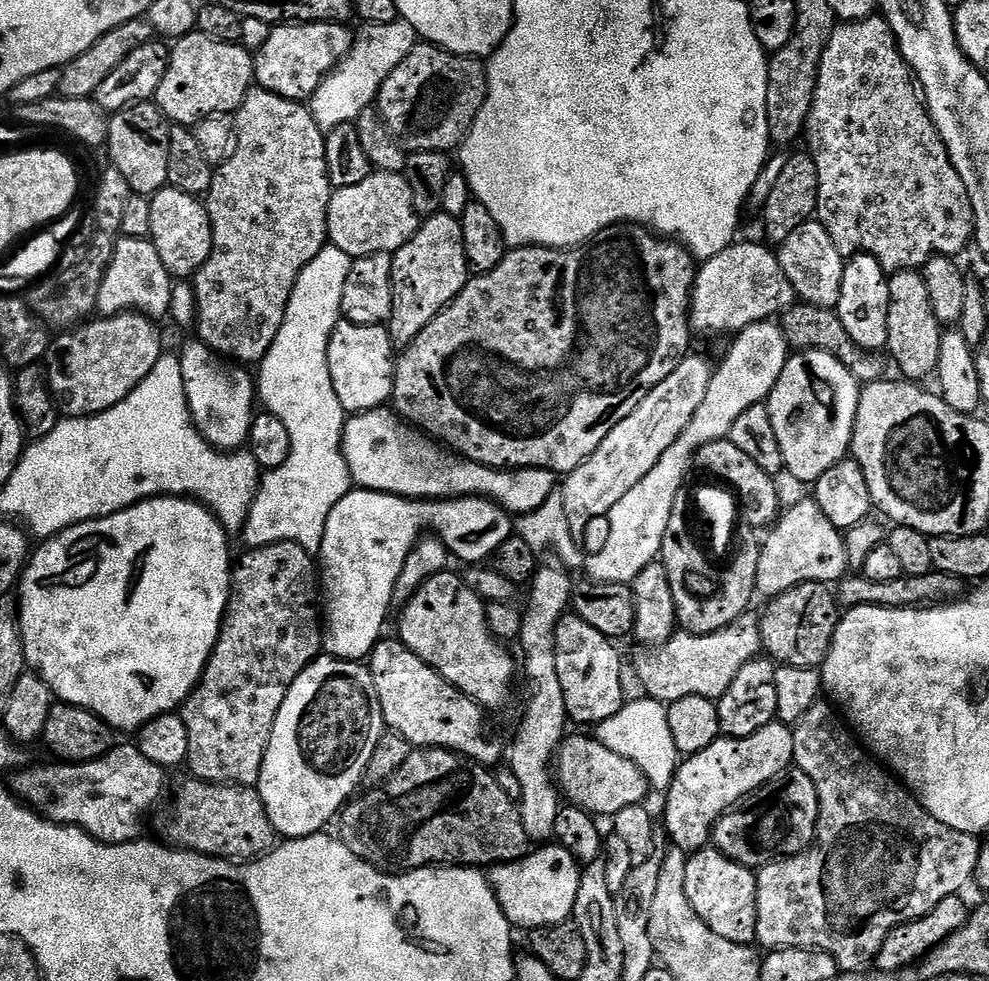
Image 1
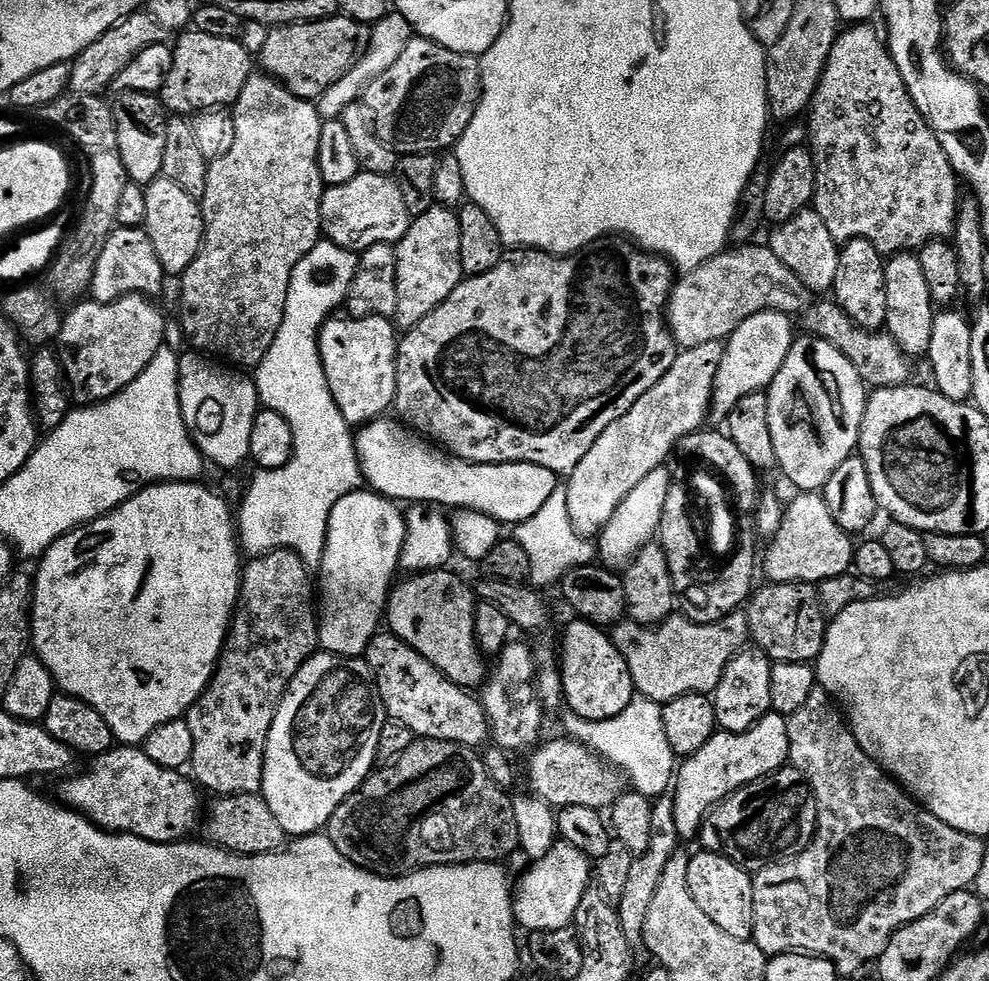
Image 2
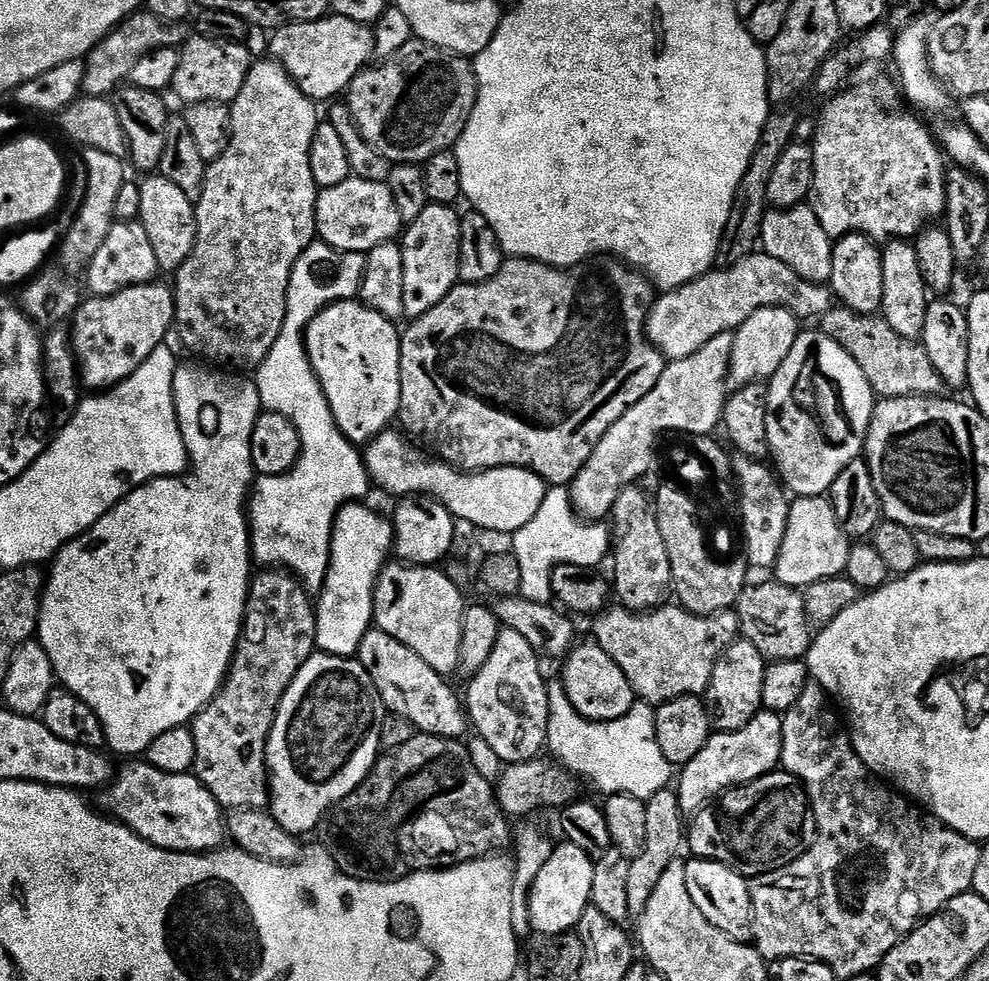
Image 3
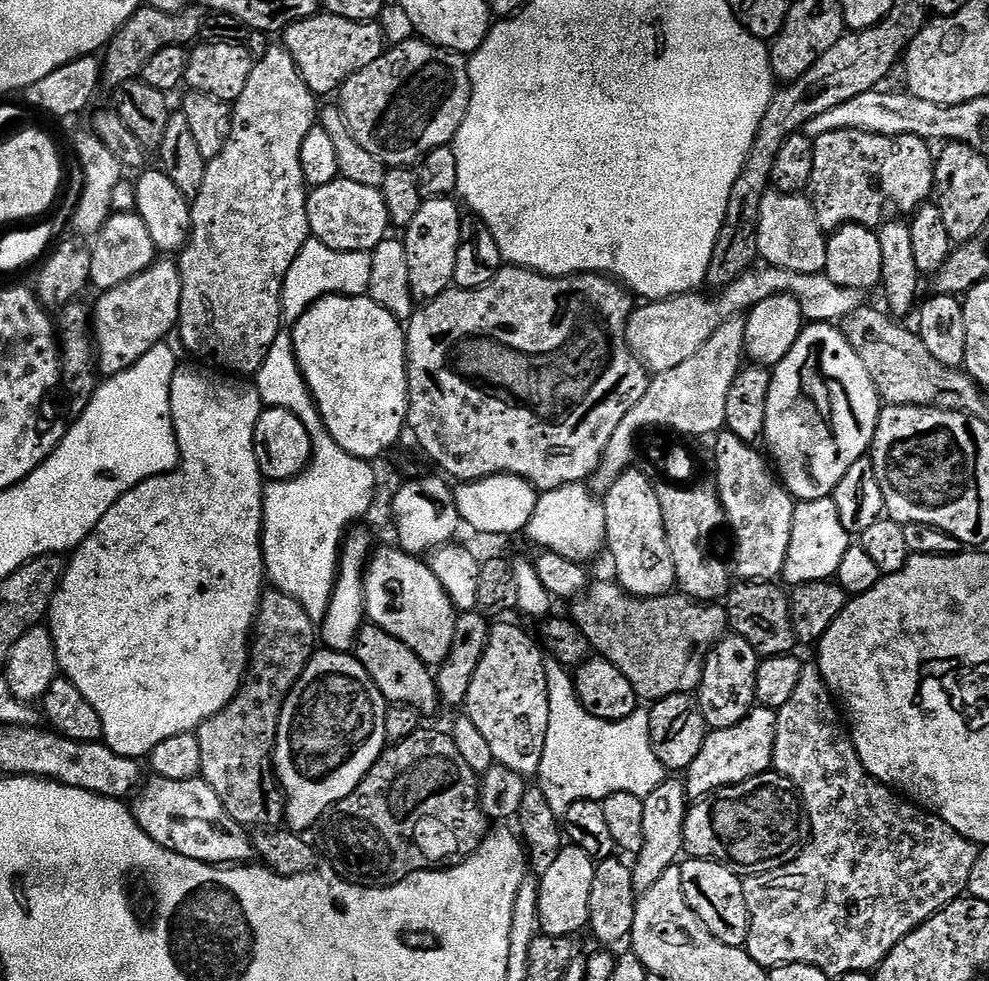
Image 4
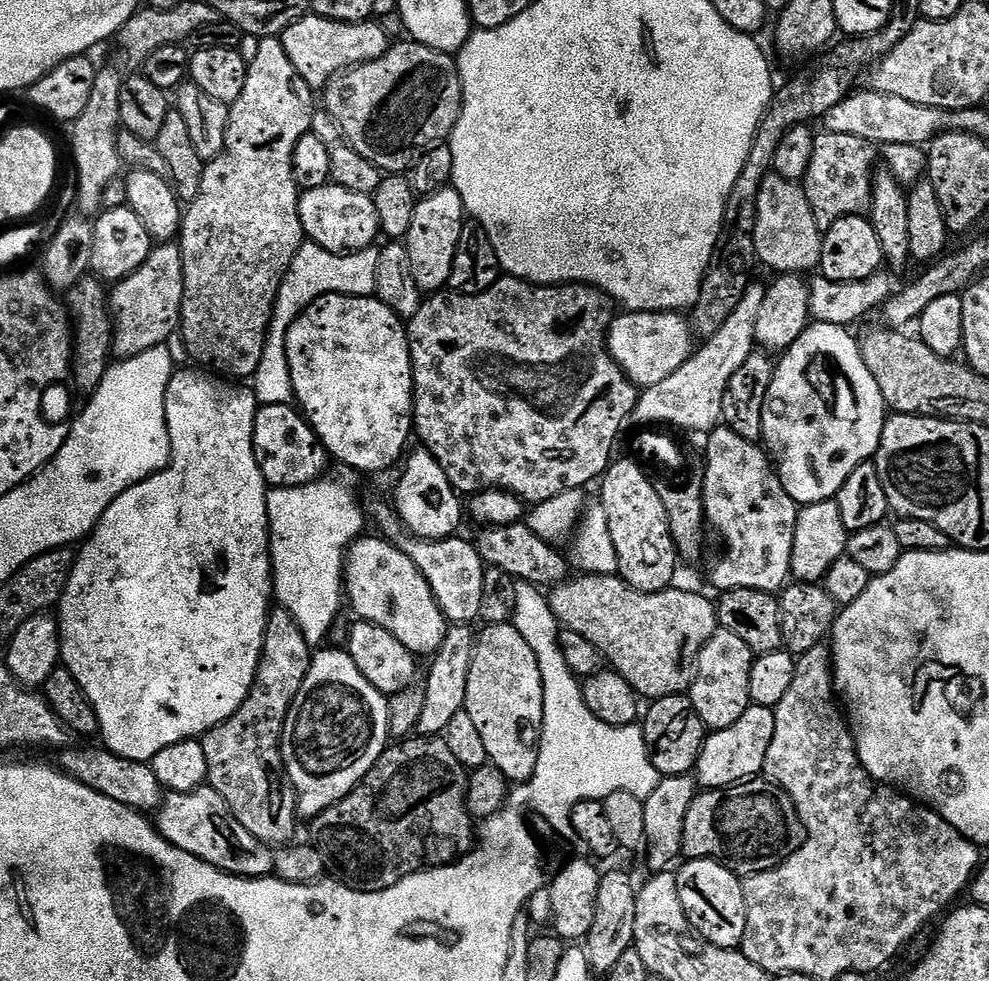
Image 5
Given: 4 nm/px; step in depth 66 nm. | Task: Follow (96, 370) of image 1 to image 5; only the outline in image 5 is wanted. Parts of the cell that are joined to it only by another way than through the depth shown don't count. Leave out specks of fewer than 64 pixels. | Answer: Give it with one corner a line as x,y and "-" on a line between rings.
160,242
153,247
146,262
134,274
119,281
111,289
110,304
116,313
114,316
114,335
112,351
120,360
129,360
138,354
146,354
146,350
158,348
169,343
168,339
177,335
184,301
184,275
182,274
182,254
179,243

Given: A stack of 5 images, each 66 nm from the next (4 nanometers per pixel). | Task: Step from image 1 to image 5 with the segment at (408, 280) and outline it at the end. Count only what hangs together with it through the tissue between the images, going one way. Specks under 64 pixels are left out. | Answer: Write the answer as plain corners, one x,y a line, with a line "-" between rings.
451,186
439,188
417,203
406,243
410,254
410,270
414,270
414,282
418,282
421,292
435,294
448,288
450,270
454,270
454,250
458,250
458,238
462,238
465,219
462,198

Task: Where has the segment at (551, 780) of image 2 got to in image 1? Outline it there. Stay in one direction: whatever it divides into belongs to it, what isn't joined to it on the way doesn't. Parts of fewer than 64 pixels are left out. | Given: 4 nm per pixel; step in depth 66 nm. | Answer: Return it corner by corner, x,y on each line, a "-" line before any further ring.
569,735
556,751
554,779
563,799
596,818
614,818
618,810
626,810
626,806
644,804
650,793
646,774
642,774
634,762
622,758
622,754
614,754
614,750
610,750
601,740
588,736

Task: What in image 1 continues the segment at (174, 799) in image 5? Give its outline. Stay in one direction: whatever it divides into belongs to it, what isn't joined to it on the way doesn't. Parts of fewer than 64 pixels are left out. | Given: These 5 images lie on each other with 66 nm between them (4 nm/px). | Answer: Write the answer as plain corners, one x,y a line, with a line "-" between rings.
117,743
106,755
85,764
51,763
33,763
13,771
11,791
54,823
73,824
103,844
130,844
141,839
144,819
164,792
166,772
150,762
139,746

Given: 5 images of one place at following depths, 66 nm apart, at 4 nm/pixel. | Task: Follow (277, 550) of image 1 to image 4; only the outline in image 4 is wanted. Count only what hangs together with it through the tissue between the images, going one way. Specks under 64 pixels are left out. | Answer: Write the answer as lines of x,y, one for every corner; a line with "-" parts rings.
268,590
261,595
260,609
256,611
256,623
253,627
250,637
250,651
248,654
248,670
244,673
244,682
240,685
240,689
236,691
236,696
224,709
218,714
214,714
206,722
202,722
198,729
200,741
198,746
202,749
202,766
200,767
200,776
210,786
210,790
214,790
214,794
218,794
222,806
226,806
226,814
230,814
230,818
234,818
234,822
244,825
249,830
272,830
277,826
285,823
284,815
284,793
280,786
280,781
276,779
276,770
274,767
274,757
276,754
276,735
278,734
278,722
280,715
284,709
286,698
294,690
294,686
298,682
298,678
302,678
302,674
306,670
306,666
311,662
314,653
318,648
318,624
317,621
310,618
310,614
306,614
306,610
302,610
302,606
298,606
298,602
294,602
294,598
290,598
290,594
284,594
275,590

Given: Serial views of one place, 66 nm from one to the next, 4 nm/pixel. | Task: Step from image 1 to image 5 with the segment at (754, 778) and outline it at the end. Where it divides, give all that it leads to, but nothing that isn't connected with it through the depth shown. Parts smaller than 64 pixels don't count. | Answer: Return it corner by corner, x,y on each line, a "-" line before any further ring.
753,704
738,722
734,722
734,726
711,733
705,739
694,769
699,787
704,790
728,788
731,784
743,784
745,780
759,777
764,770
766,750
770,750
774,738
775,717
773,709

